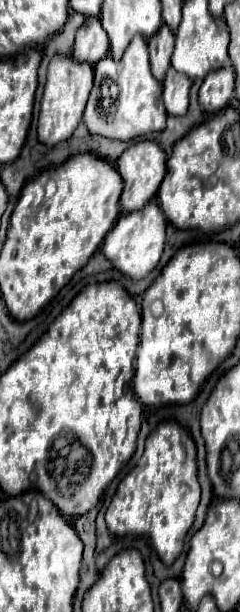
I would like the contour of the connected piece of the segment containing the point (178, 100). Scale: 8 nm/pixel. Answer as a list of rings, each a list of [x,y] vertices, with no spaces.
[[[168,69],[168,77],[164,79],[164,105],[170,115],[184,115],[188,111],[188,93],[190,93],[192,81],[178,73],[176,69]]]

